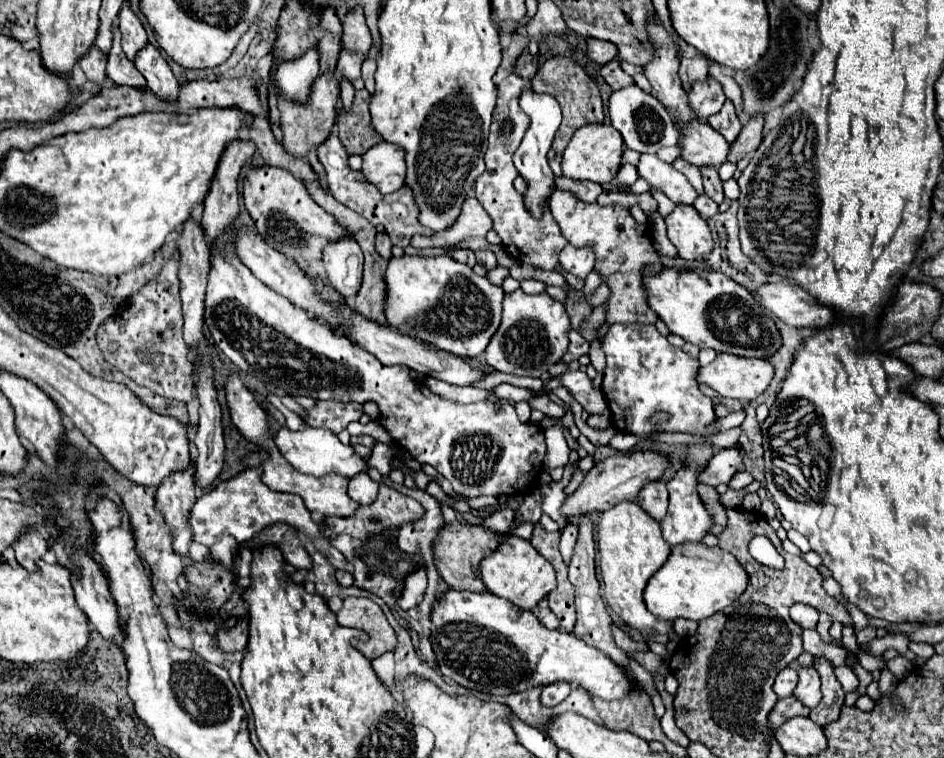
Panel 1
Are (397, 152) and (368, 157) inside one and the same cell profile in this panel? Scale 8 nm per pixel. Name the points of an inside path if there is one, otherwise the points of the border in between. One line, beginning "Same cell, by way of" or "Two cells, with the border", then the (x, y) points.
Same cell, by way of (383, 156)

